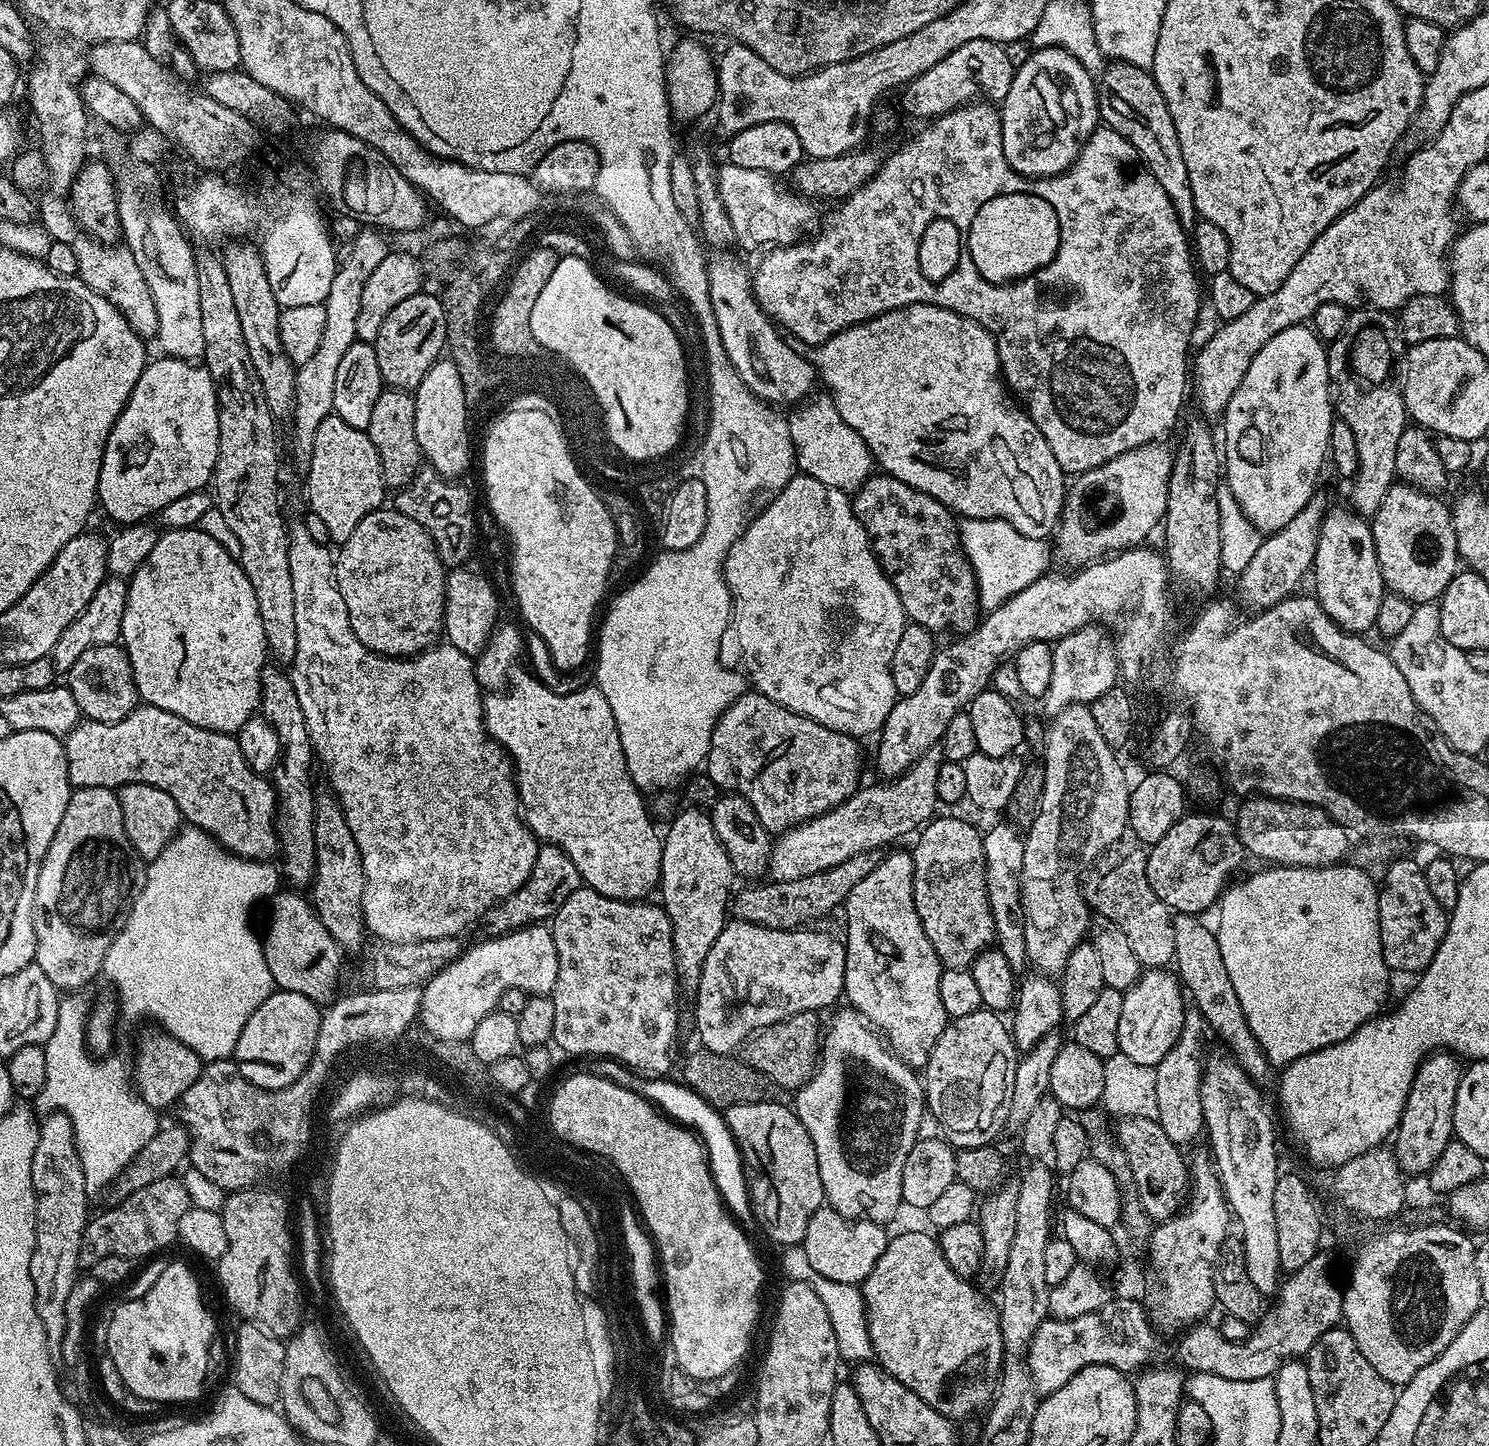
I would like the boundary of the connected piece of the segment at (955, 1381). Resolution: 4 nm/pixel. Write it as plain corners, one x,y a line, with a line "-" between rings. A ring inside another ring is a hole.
900,1232
889,1239
882,1258
874,1262
874,1270
864,1279
864,1309
868,1311
868,1333
875,1363
898,1378
902,1386
914,1390
922,1402
934,1406
934,1410
949,1420
959,1422
979,1408
987,1409
996,1394
1004,1361
1000,1314
993,1301
991,1304
982,1293
972,1289
971,1279
950,1270
939,1239
928,1232

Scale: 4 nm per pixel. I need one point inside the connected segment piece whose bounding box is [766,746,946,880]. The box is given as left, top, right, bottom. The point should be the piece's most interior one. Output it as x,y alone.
878,815

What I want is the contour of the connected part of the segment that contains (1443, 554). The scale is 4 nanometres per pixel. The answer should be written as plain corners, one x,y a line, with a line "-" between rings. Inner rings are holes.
1396,482
1386,498
1382,498
1382,506
1378,506
1375,516
1370,520
1385,589
1388,592
1397,592
1402,598
1412,601
1413,605
1439,601
1446,586
1450,586
1450,578
1454,578
1458,571
1452,513
1449,505
1444,505
1442,501
1440,496
1428,496
1414,486

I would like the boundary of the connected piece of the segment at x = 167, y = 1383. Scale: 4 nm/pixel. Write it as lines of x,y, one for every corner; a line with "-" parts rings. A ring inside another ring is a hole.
168,1264
156,1276
156,1281
141,1296
120,1304
108,1320
108,1333
104,1340
108,1343
107,1359
118,1366
122,1382
138,1398
146,1398
153,1405
184,1404
187,1400
196,1400
204,1392
204,1383
208,1380
208,1355
212,1352
212,1335
216,1324
204,1305
204,1296
200,1293
200,1284
196,1276
184,1264

